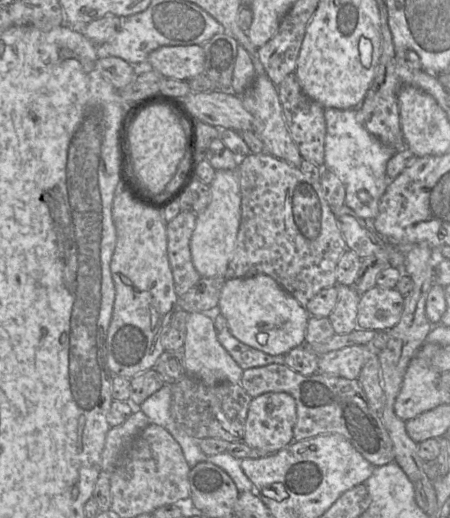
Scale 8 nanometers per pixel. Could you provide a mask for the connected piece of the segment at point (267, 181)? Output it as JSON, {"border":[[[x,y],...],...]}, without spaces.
{"border":[[[260,153],[239,158],[237,170],[241,219],[235,248],[224,278],[268,275],[305,307],[319,291],[337,284],[336,268],[339,259],[348,249],[335,214],[325,199],[320,179],[312,179],[298,167],[272,155]]]}

